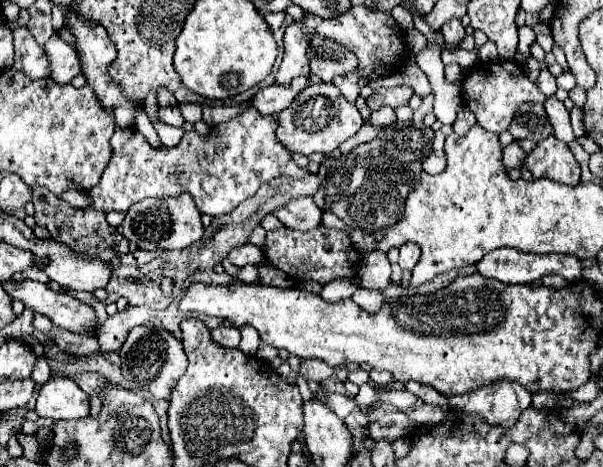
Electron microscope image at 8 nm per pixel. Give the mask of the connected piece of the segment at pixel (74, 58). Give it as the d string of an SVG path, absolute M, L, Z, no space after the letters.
M51 36L47 40L45 52L49 58L51 78L57 84L69 84L77 74L81 74L81 62L79 62L77 52L59 36Z

